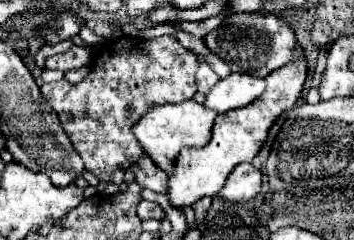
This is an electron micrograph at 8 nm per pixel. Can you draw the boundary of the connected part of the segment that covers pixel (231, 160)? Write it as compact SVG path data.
M298 47L294 51L294 59L288 65L272 71L266 77L266 89L258 99L254 99L250 105L242 109L232 109L230 113L216 117L216 125L212 127L212 139L202 149L182 149L174 161L172 171L168 173L166 197L170 205L180 209L180 207L190 207L192 203L196 203L206 195L214 197L238 163L252 161L256 153L262 149L272 123L278 119L280 113L290 109L300 97L306 75L308 75L308 61L304 51Z

